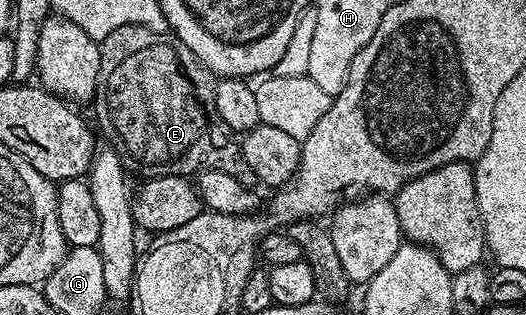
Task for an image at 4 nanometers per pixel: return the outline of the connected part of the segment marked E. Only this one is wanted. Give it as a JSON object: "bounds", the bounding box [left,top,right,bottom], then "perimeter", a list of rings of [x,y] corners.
{"bounds":[94,26,257,186],"perimeter":[[[145,26],[114,28],[114,32],[99,39],[99,43],[100,75],[94,95],[96,118],[130,162],[132,157],[133,164],[140,166],[145,179],[171,174],[196,176],[201,170],[217,170],[234,176],[247,186],[257,185],[254,172],[244,159],[241,143],[228,129],[222,116],[218,116],[214,104],[216,87],[213,75],[197,62],[194,52],[190,52],[186,44],[182,44],[171,33]]]}

